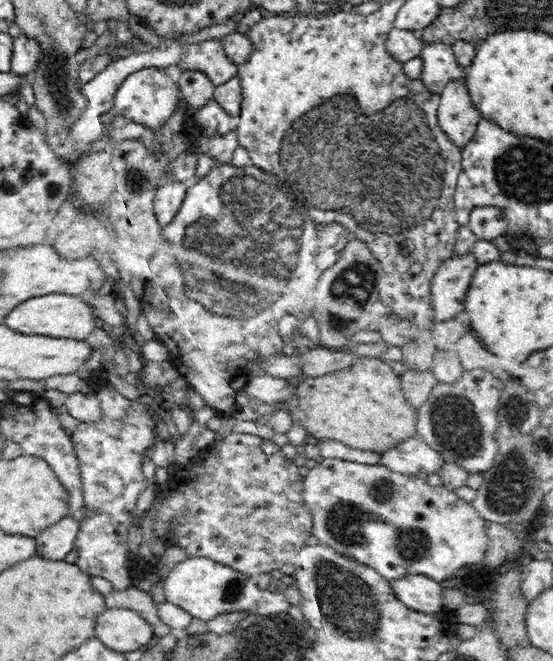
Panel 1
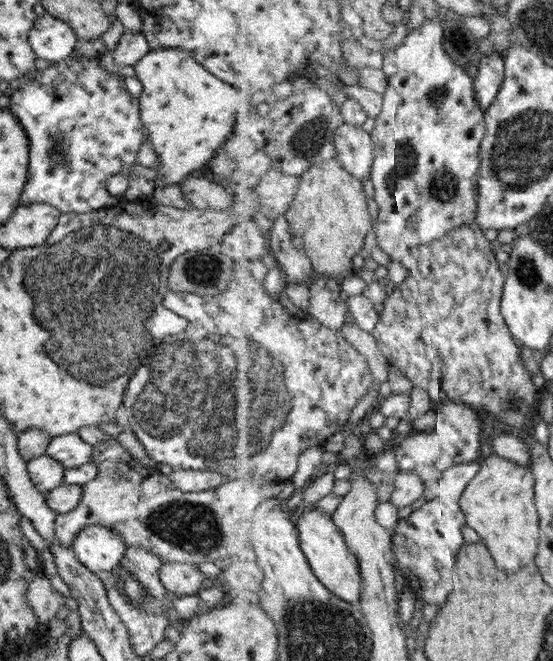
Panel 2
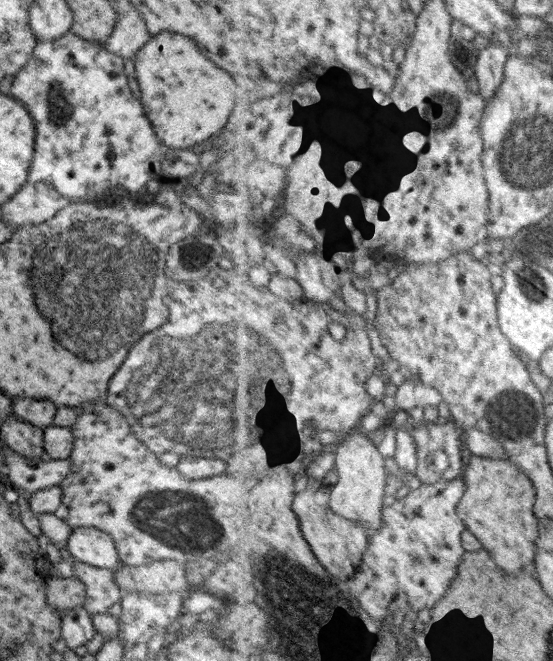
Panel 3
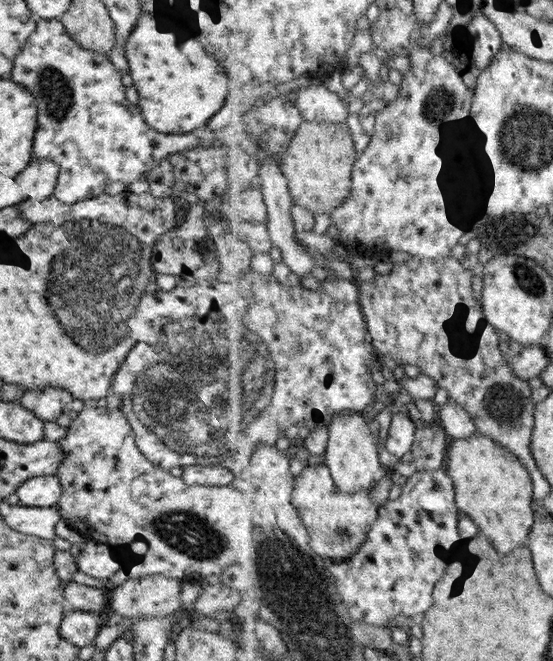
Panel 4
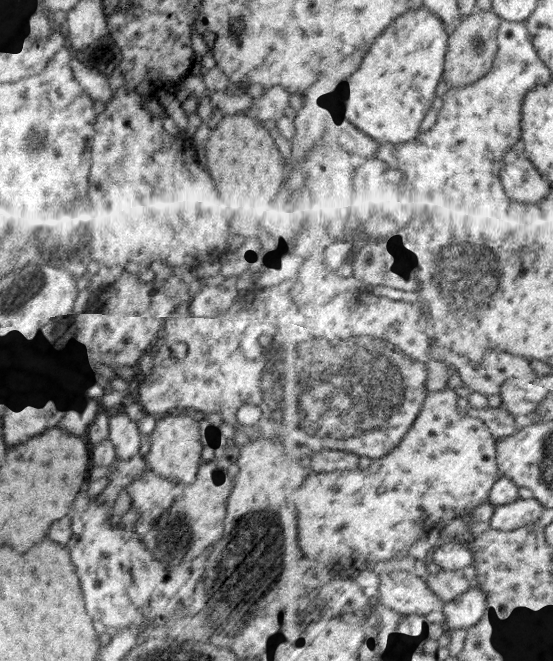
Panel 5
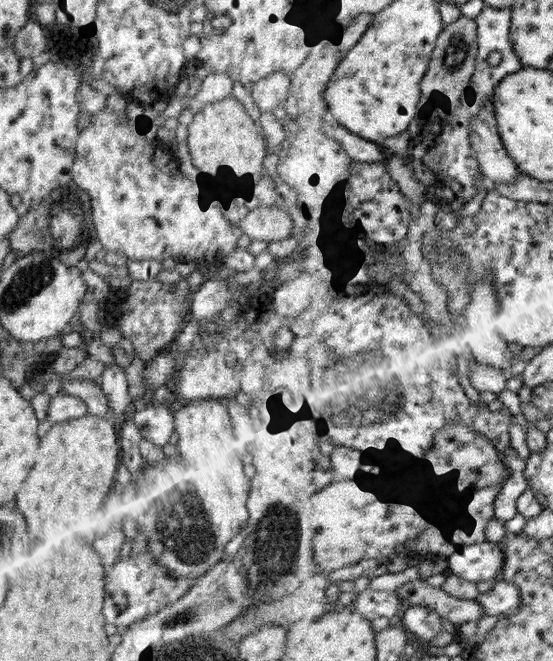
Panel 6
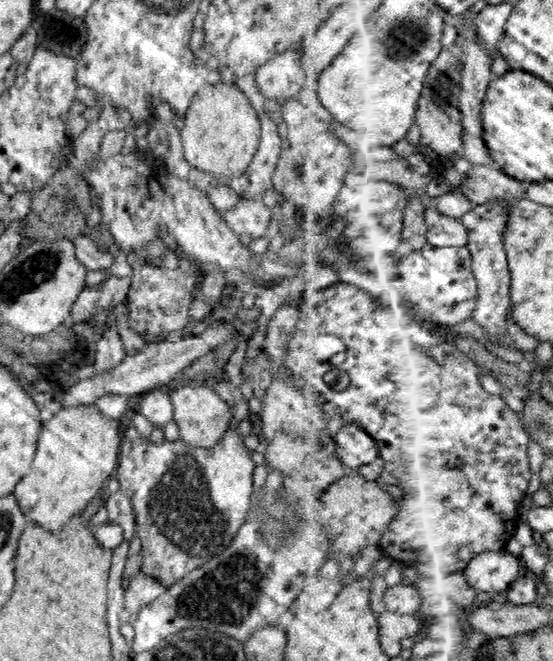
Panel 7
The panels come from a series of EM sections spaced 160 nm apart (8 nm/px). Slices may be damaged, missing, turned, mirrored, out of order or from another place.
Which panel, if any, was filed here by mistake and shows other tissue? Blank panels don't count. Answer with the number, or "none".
none

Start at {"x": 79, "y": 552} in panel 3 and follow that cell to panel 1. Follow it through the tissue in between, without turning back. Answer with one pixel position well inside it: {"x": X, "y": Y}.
{"x": 149, "y": 96}

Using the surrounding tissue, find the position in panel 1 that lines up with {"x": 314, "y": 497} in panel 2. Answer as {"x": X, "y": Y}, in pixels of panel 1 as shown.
{"x": 121, "y": 323}

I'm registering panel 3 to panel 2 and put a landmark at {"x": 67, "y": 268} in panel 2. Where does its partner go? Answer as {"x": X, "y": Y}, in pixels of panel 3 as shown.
{"x": 66, "y": 257}

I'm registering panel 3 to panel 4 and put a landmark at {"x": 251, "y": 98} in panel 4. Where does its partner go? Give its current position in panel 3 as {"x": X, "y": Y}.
{"x": 258, "y": 107}

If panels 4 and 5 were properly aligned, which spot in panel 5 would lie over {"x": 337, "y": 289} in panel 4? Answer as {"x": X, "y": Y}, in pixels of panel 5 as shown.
{"x": 213, "y": 299}

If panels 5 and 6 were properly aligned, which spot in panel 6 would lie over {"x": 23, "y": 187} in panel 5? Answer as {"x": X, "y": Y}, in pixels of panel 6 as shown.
{"x": 7, "y": 183}

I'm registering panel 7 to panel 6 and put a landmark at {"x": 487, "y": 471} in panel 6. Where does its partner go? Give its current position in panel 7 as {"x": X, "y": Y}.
{"x": 493, "y": 475}

